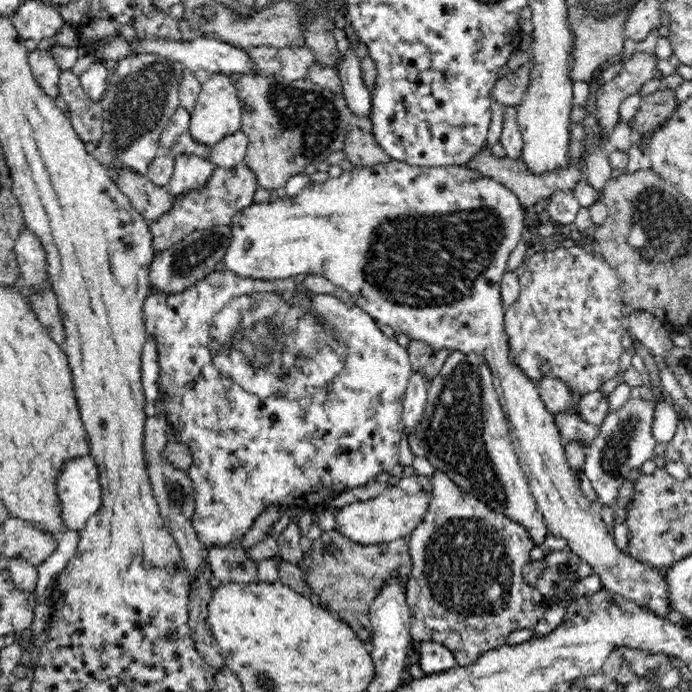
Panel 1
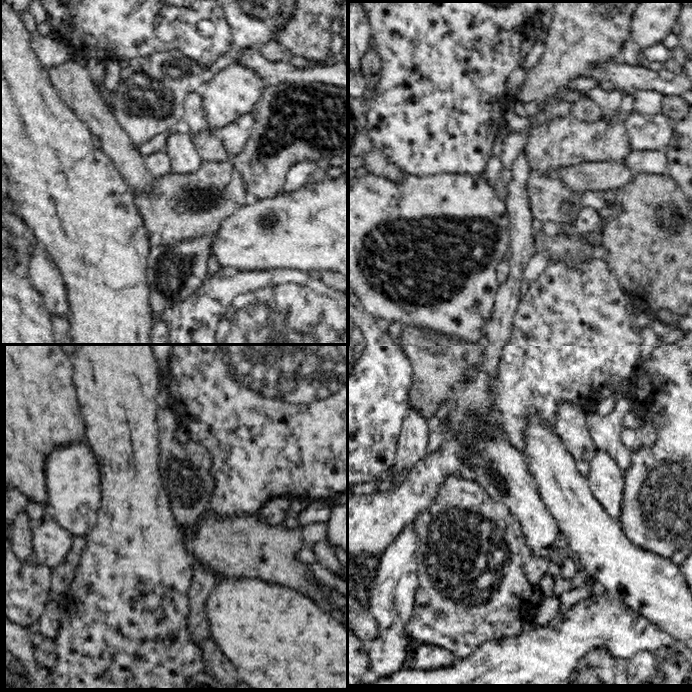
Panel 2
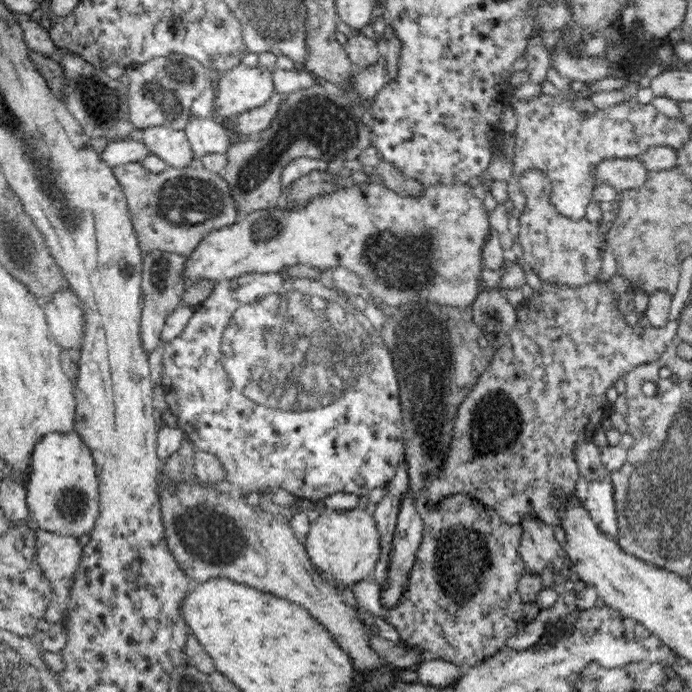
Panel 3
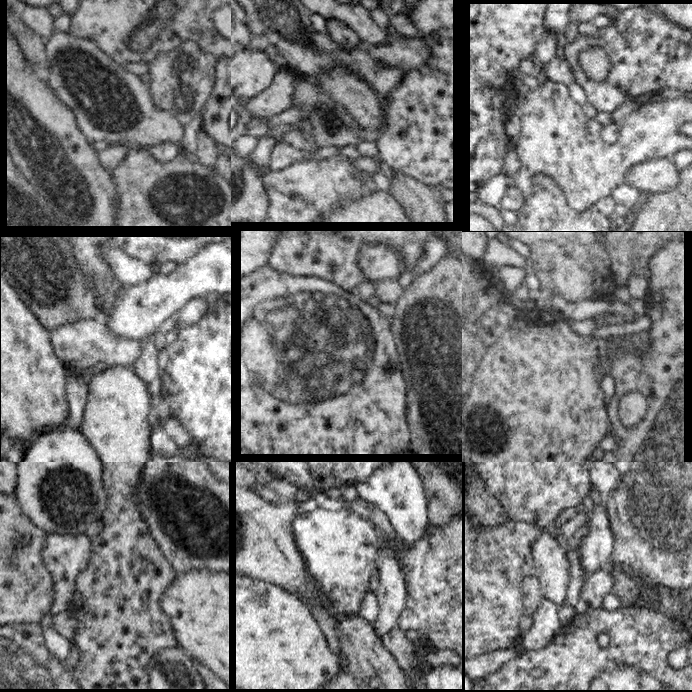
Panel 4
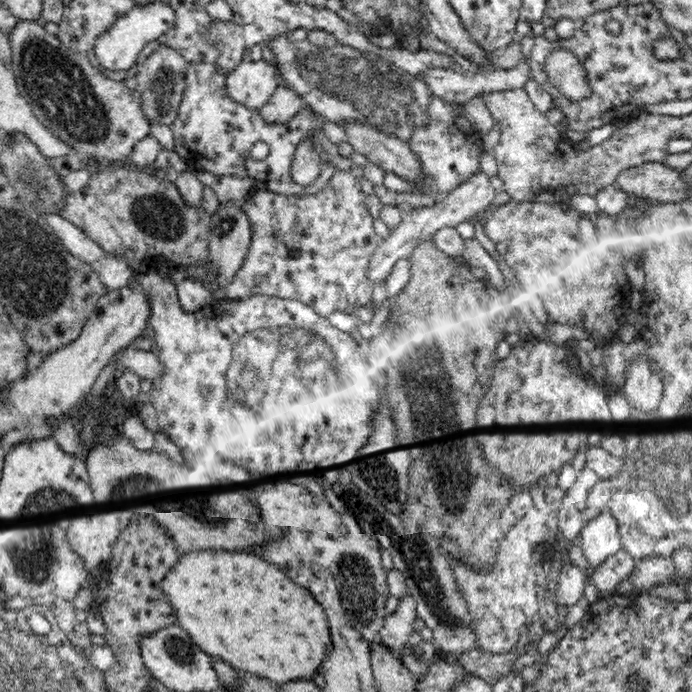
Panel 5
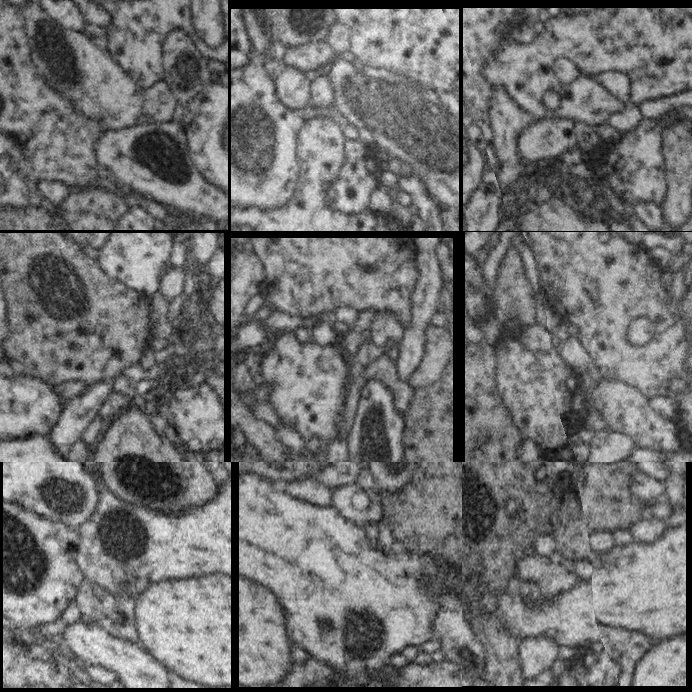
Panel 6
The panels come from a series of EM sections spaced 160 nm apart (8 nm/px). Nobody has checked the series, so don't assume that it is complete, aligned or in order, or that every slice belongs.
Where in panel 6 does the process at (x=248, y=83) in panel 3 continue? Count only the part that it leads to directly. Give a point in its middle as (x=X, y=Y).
(x=293, y=87)

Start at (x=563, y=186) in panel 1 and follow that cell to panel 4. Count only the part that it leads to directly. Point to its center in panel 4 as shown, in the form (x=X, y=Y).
(x=659, y=175)

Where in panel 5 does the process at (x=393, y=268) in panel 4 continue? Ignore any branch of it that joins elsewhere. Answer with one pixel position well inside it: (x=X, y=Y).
(x=469, y=199)

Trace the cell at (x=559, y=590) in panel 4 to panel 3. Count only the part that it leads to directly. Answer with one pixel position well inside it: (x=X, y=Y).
(x=538, y=549)

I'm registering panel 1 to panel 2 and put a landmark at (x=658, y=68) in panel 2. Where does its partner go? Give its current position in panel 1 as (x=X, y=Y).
(x=654, y=66)

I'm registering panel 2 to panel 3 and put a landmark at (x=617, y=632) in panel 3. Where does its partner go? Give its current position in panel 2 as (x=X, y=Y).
(x=619, y=624)

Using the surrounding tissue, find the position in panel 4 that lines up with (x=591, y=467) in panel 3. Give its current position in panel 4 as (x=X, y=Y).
(x=594, y=464)

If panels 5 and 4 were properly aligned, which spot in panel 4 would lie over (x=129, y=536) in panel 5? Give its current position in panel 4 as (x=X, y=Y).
(x=112, y=553)

